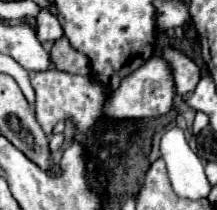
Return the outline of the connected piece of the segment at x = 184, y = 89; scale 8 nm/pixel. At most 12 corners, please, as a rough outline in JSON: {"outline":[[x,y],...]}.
{"outline":[[174,49],[158,51],[170,61],[176,93],[196,89],[200,69]]}

